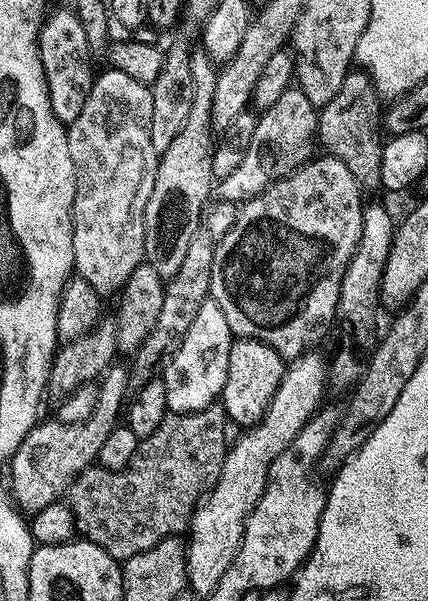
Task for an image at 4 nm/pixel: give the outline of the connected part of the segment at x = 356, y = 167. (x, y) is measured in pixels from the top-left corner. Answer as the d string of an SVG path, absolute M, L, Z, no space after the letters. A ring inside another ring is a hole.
M352 70L345 74L345 82L324 108L318 109L319 131L317 140L323 144L330 155L335 156L345 166L349 166L349 174L359 181L364 189L380 187L381 150L383 144L375 133L375 124L381 120L381 97L375 84L364 70Z

